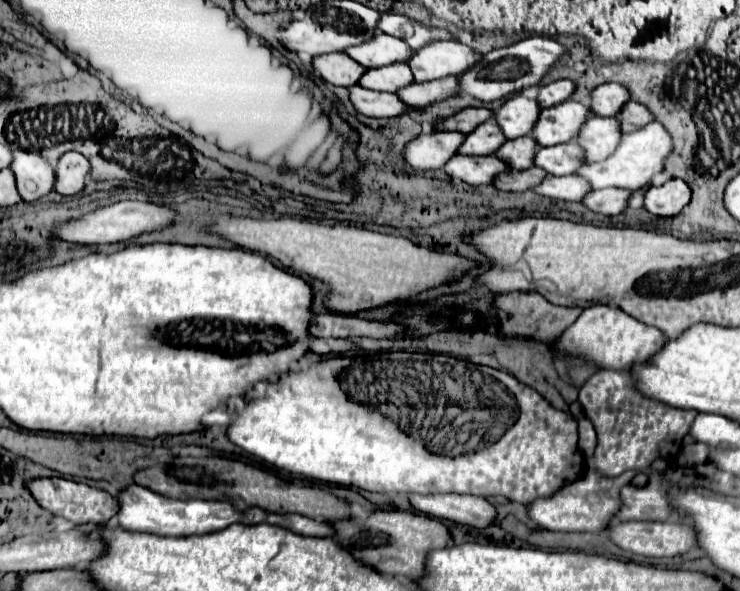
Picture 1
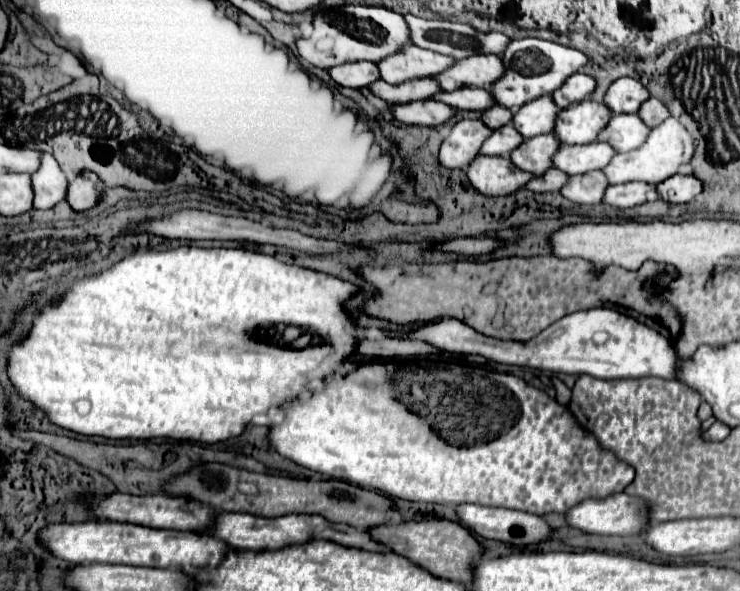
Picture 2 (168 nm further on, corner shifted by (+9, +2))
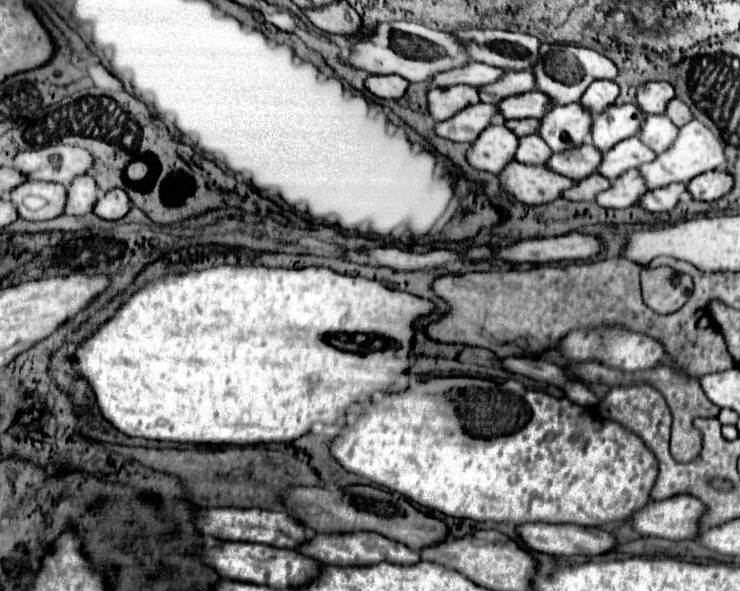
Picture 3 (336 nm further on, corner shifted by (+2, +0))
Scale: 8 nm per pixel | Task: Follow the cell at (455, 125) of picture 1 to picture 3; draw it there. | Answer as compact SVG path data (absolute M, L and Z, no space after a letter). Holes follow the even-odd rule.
M514 119L514 121L506 121L506 127L512 133L516 133L518 137L526 137L526 135L538 133L538 125L540 125L540 119Z

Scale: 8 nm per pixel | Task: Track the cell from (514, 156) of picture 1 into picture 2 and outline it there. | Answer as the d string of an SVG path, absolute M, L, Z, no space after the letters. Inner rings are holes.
M553 133L535 135L525 139L521 147L517 147L517 151L511 151L509 159L515 163L515 167L533 175L541 175L545 169L551 167L551 157L559 145L561 143L555 139Z

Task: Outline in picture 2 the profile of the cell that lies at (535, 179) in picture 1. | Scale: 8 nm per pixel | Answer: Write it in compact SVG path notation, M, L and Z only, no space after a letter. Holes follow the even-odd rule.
M547 169L543 175L537 175L527 183L527 189L531 191L559 191L567 183L567 175L557 169Z

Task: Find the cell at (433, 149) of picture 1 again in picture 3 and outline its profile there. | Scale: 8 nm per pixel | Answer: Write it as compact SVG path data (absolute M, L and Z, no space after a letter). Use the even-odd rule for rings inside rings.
M490 125L468 151L468 161L480 171L500 173L510 161L514 161L514 149L518 137L504 125Z

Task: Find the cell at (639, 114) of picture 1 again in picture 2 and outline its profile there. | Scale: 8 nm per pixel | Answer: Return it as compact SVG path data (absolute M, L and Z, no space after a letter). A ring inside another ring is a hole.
M649 97L649 99L643 103L643 107L639 107L637 113L639 113L639 117L643 119L643 123L647 123L647 127L655 127L655 125L659 125L663 119L669 117L667 107L665 107L659 99L653 99L653 97Z

